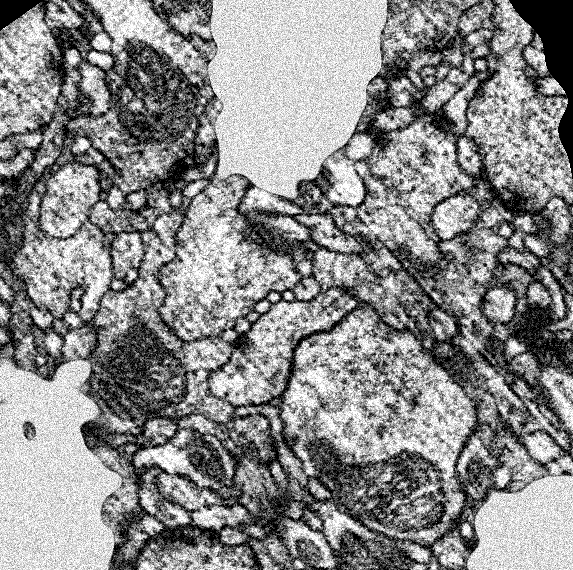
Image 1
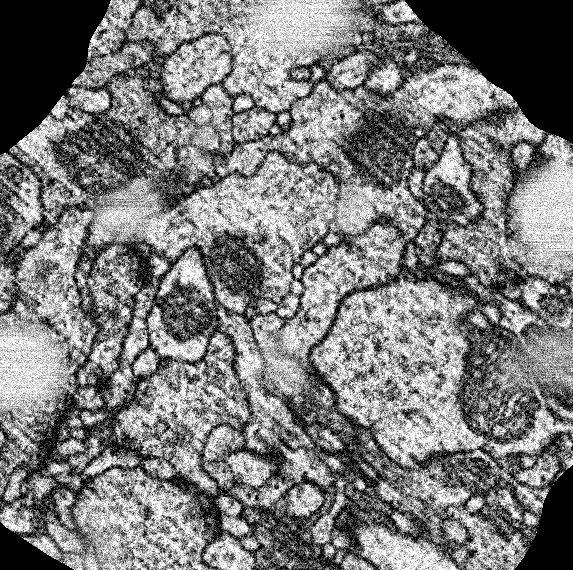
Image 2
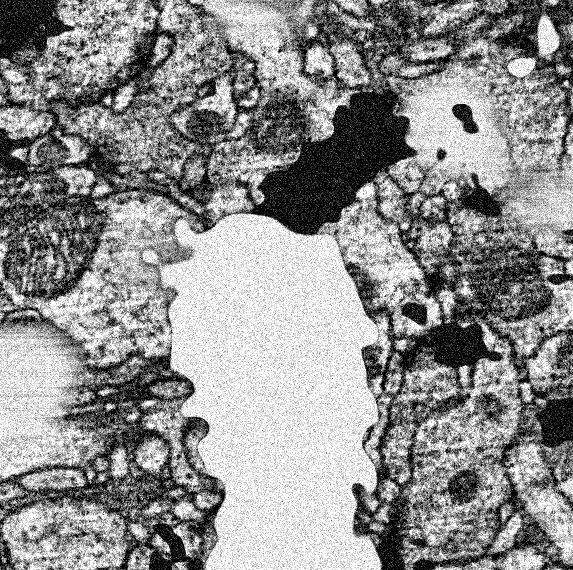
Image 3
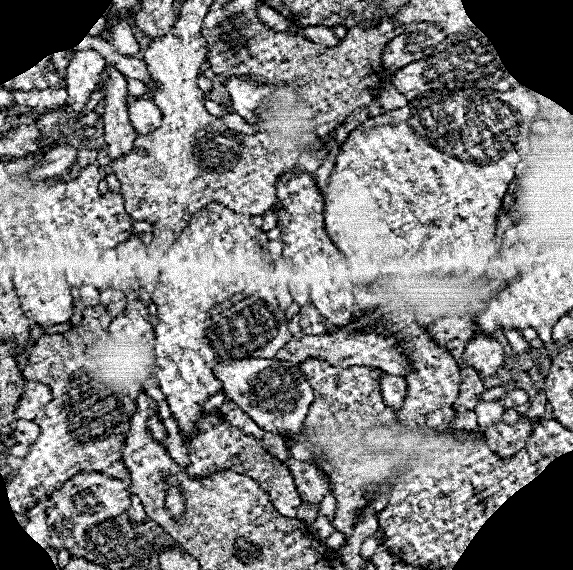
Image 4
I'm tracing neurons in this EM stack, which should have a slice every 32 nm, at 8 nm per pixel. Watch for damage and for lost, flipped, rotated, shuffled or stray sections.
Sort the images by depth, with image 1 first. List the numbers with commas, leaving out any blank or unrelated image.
1, 2, 3, 4

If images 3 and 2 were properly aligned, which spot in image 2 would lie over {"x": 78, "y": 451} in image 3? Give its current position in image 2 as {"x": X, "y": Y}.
{"x": 363, "y": 540}

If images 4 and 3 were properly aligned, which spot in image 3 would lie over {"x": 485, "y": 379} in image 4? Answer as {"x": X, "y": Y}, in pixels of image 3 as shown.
{"x": 166, "y": 477}

